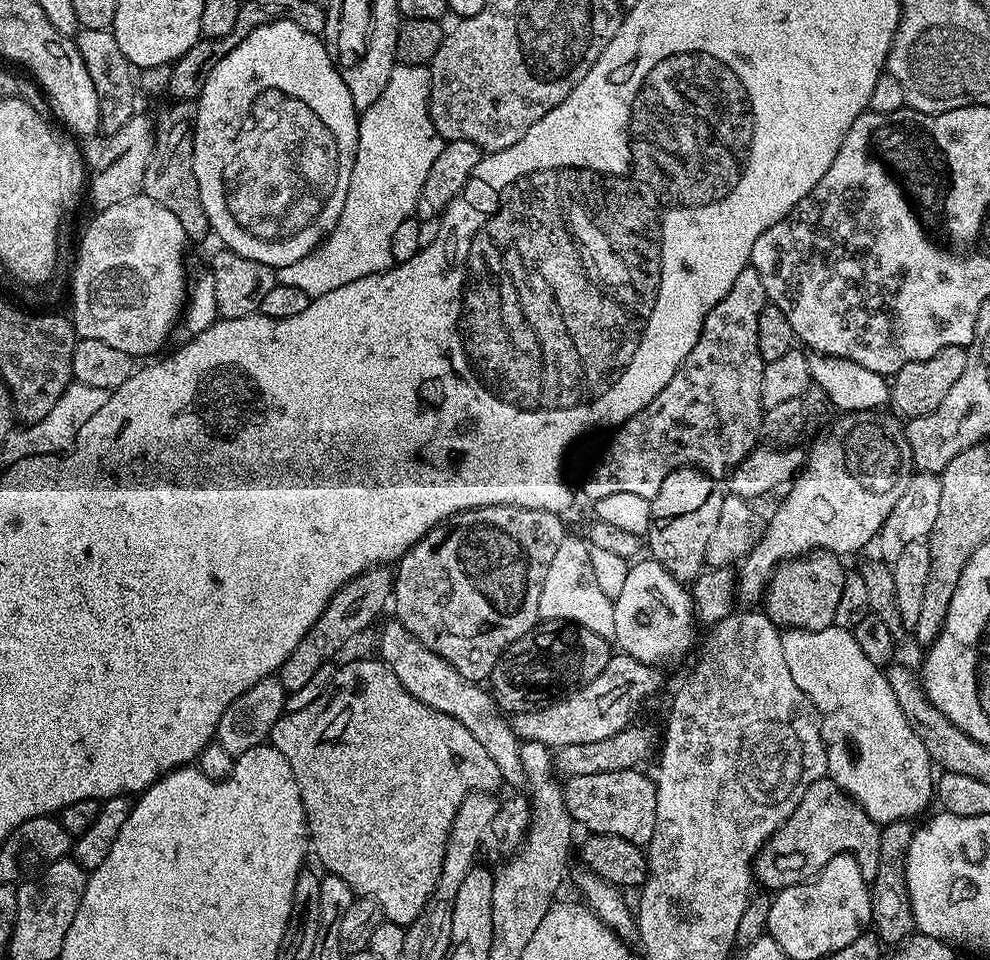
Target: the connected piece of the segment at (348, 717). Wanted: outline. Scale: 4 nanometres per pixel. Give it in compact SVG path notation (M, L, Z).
M379 658L352 660L341 668L337 667L322 694L318 694L318 698L314 698L310 706L285 712L278 718L278 722L274 722L270 743L273 748L278 749L282 758L286 758L286 762L290 762L290 770L294 770L294 782L298 782L302 806L308 819L310 848L314 856L316 852L320 859L319 867L325 873L342 878L342 882L349 884L357 897L378 902L383 919L405 926L414 923L423 914L426 902L432 896L438 874L442 870L442 858L446 854L446 842L450 826L454 822L454 814L458 814L458 806L462 806L469 792L495 793L496 787L501 787L502 784L498 766L494 766L494 758L486 754L482 742L478 742L478 738L474 738L474 734L470 734L470 730L466 730L462 722L418 702L418 698L414 698L404 689L396 675Z

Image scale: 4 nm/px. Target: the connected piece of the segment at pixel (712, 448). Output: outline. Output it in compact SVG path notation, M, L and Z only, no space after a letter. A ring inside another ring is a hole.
M750 266L744 268L742 274L734 278L730 294L726 294L710 314L706 314L702 334L698 342L694 342L694 350L686 354L682 366L674 378L670 378L662 394L609 435L613 436L609 438L600 461L584 480L584 492L589 501L595 502L609 494L639 494L652 501L666 476L674 470L694 467L708 476L724 478L753 452L762 436L760 424L766 411L762 406L762 370L765 363L762 354L758 354L758 314L762 314L767 303L768 295L762 286L762 278L758 278L758 270Z

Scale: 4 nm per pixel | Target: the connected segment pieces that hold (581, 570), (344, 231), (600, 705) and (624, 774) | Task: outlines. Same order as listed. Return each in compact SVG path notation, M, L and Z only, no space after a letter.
M572 534L565 535L562 546L558 546L558 551L550 561L550 570L546 570L542 598L538 598L538 614L544 622L574 624L601 638L614 637L614 600L602 594L598 586L587 539L578 540Z
M397 63L393 67L390 82L386 82L386 90L382 90L382 98L359 113L358 146L354 170L350 170L350 190L346 190L346 203L342 205L342 214L334 230L321 240L313 252L298 258L298 262L290 262L290 266L282 266L278 270L279 283L298 286L298 290L306 290L311 298L330 294L330 290L338 290L338 286L346 286L346 282L354 282L392 267L390 237L402 221L415 213L416 203L422 194L422 182L426 182L426 174L430 174L434 158L442 154L446 143L438 130L434 130L434 122L430 118L428 88L431 84L429 69L423 64Z
M613 654L606 670L581 688L535 712L517 712L511 717L513 732L521 741L537 740L553 750L578 742L602 742L633 723L640 707L660 688L661 669L623 654Z
M631 768L618 770L614 774L578 774L567 777L563 781L566 810L577 825L589 828L589 833L597 836L613 836L626 838L626 842L634 842L647 846L654 834L656 821L656 786L651 775L643 776L643 771Z

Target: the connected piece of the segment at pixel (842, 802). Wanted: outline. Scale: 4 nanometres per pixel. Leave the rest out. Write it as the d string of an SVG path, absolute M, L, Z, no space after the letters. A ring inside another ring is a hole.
M827 778L814 782L785 824L764 843L752 864L754 880L764 890L779 890L811 880L835 856L853 856L864 879L871 882L878 870L881 825L875 824L851 796Z

